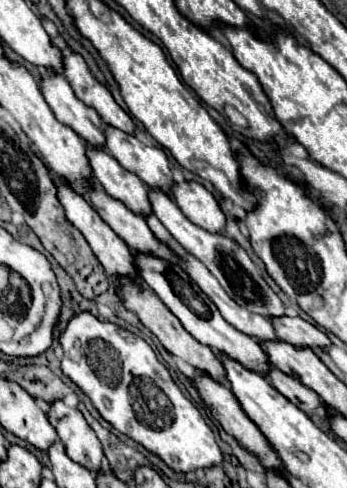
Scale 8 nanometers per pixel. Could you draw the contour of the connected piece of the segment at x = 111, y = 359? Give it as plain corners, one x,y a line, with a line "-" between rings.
79,312
71,316
59,336
59,342
65,350
65,356
61,360
63,374
67,374
89,396
99,414
115,430
123,432
125,436
133,438
135,442
157,454
175,472
189,472
221,464
223,454
215,442
213,430
203,420
201,412
185,398
179,386
173,382
169,370
157,360
153,348
141,336
135,336
133,332
127,332
113,322
99,320
91,312

